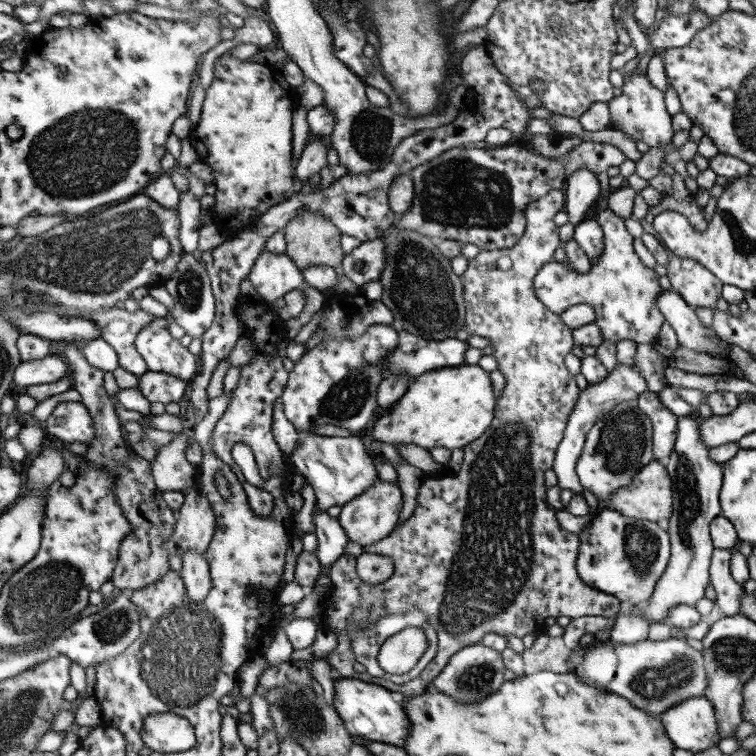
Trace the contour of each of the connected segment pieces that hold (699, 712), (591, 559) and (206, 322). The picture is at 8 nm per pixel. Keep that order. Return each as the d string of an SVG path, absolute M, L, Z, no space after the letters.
M706 697L679 702L662 712L659 718L674 748L690 750L696 755L721 740L714 707Z
M601 507L596 520L579 535L578 570L588 586L614 595L623 605L644 603L652 596L671 557L668 531L654 522L626 517L614 509Z
M186 252L178 271L172 276L166 287L176 300L174 319L187 330L187 334L192 338L204 338L206 332L214 325L217 318L217 299L212 278L204 262L202 260L200 262L196 256Z

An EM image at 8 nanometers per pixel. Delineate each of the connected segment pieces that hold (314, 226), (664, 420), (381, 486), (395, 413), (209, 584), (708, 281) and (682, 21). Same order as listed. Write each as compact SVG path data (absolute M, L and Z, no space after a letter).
M307 210L290 222L284 232L289 243L289 250L286 254L293 258L302 271L306 271L312 266L343 267L346 257L343 233L325 214Z
M646 390L636 401L653 424L653 456L664 462L673 453L679 417L662 404L659 393Z
M379 478L372 488L343 507L340 521L351 540L360 544L364 551L366 546L376 545L399 527L404 510L404 494L399 484L400 482L388 482Z
M479 363L424 374L395 407L378 419L373 436L397 448L402 444L417 444L429 451L439 446L464 449L488 432L497 417L499 398L494 394L490 374Z
M187 550L183 556L181 574L185 578L190 597L203 603L214 588L211 564L206 554Z
M670 254L668 260L667 276L672 284L672 290L676 291L689 307L706 307L716 311L716 303L718 303L718 299L722 298L722 282L719 282L710 270L690 258Z
M700 9L679 15L668 13L658 24L658 28L650 38L649 46L654 54L663 54L666 49L686 46L698 32L713 24L713 19Z

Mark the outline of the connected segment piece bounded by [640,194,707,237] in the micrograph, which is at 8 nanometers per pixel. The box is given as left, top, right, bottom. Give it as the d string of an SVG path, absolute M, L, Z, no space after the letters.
M693 194L686 200L674 198L672 195L669 197L664 196L660 201L660 204L650 206L647 215L640 219L644 233L648 233L656 237L653 220L657 214L660 214L665 210L672 210L683 214L696 230L702 231L707 228L707 222L706 219L704 219L704 210L698 207Z

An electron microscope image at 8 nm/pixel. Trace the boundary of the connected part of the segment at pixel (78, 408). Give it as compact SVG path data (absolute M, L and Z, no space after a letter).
M83 401L59 403L46 421L46 429L66 444L82 442L91 448L97 439L94 417Z

